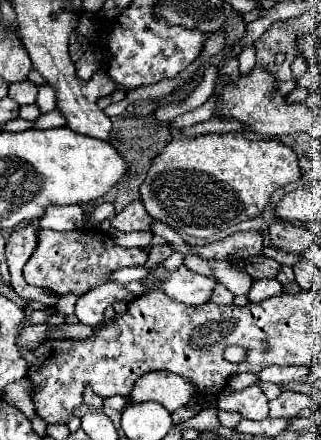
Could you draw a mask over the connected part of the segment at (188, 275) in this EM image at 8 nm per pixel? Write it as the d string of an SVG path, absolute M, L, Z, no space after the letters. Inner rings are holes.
M159 266L155 270L151 270L147 280L129 282L127 290L131 290L135 296L141 296L147 288L153 288L153 286L157 286L159 290L163 290L169 298L173 298L177 302L183 302L187 306L199 306L211 298L215 278L199 276L191 270L187 270L185 266L179 266L179 270L175 270L175 272L165 272L163 266ZM157 280L161 280L161 284L155 284Z

